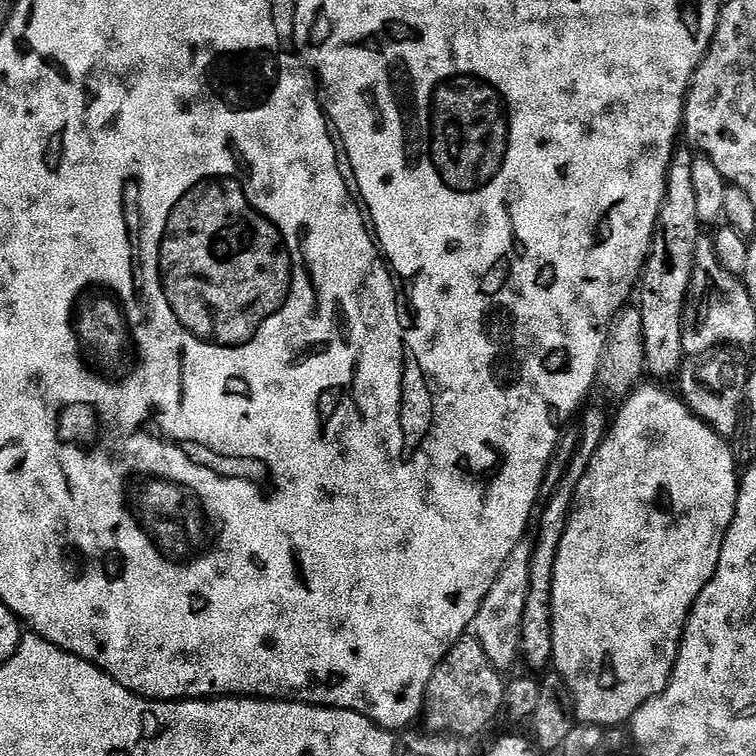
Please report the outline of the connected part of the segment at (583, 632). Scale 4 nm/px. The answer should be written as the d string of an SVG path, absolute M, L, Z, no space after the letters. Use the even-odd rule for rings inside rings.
M649 382L641 383L640 387L619 405L620 413L614 416L611 421L608 434L600 443L600 448L594 454L594 458L590 462L590 466L586 470L586 474L582 478L582 482L576 491L576 499L572 502L572 513L568 516L568 525L566 526L566 534L562 534L562 546L558 546L558 562L554 562L554 586L552 587L552 633L554 634L554 650L552 651L552 664L554 672L564 680L567 688L567 693L571 697L571 707L574 709L574 716L581 725L596 725L603 730L608 730L611 724L627 725L631 721L632 716L644 703L650 698L657 696L659 692L664 692L668 685L668 680L672 676L672 671L676 665L676 659L680 653L680 639L684 636L684 627L688 625L688 615L692 612L694 602L698 598L698 594L702 594L702 590L710 582L710 578L714 578L714 570L718 570L718 558L722 554L722 542L726 538L728 528L732 524L732 519L736 513L736 499L740 493L741 477L736 476L736 464L738 465L738 457L734 451L733 445L729 443L725 437L720 436L710 426L706 426L706 422L702 422L697 416L692 415L692 412L684 405L683 399L675 391L672 392L668 388L659 388L656 384L648 384Z

